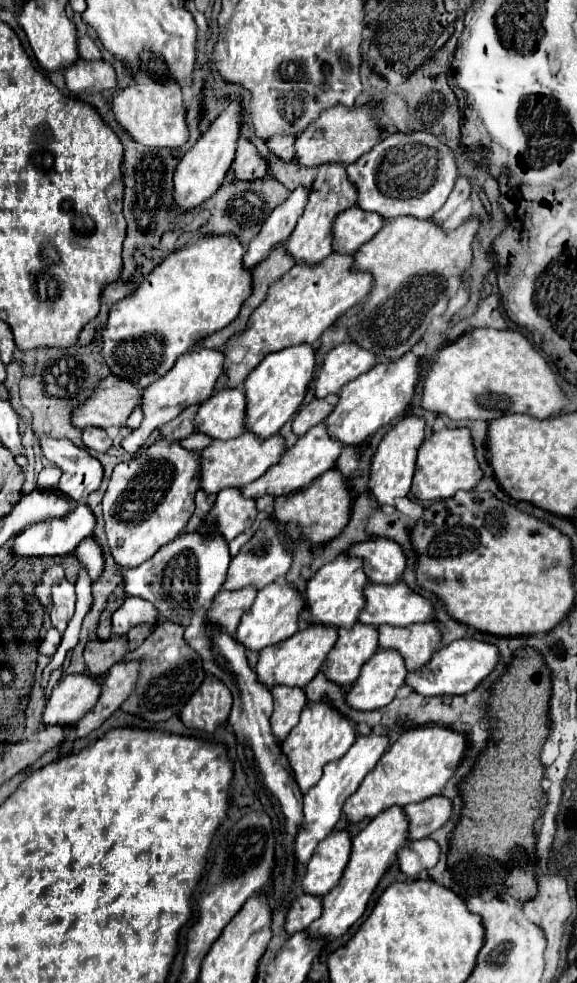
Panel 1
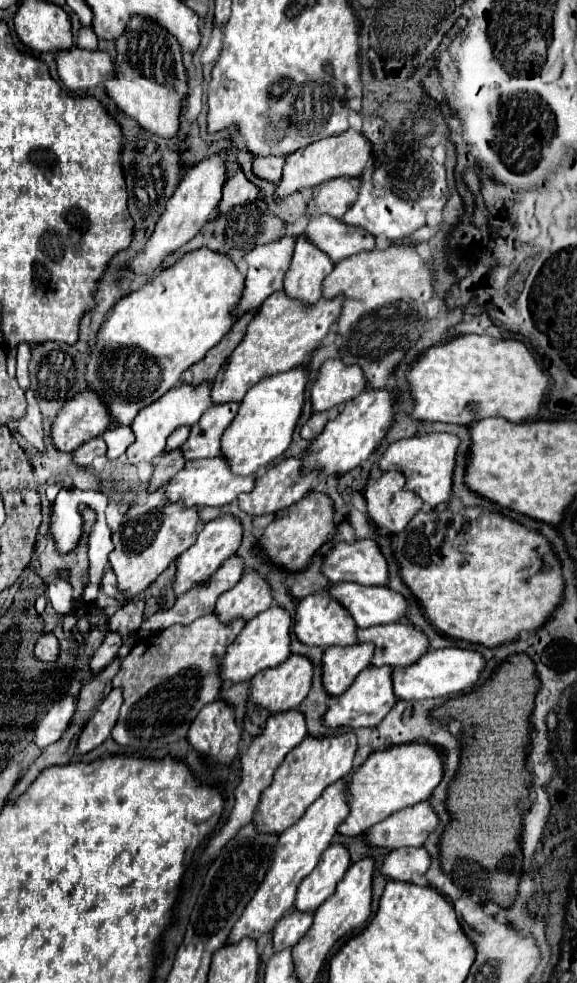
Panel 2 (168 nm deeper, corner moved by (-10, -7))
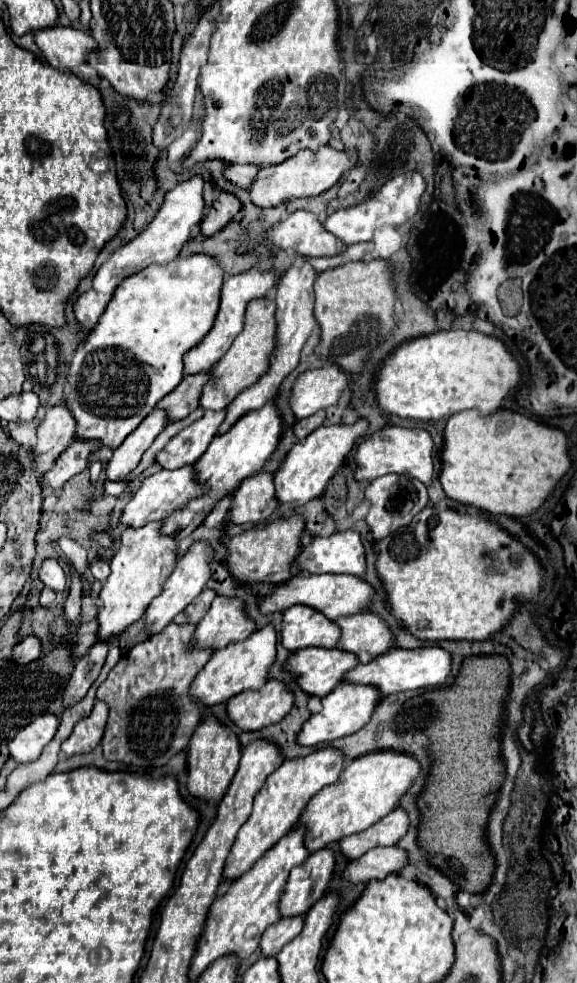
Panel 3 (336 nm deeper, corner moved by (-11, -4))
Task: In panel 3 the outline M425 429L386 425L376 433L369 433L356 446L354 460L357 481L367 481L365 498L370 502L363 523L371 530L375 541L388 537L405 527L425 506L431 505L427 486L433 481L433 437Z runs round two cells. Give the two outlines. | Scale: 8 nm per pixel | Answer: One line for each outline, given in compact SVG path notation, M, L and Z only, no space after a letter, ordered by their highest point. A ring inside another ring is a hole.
M394 424L386 425L376 433L369 433L356 446L354 460L356 469L354 477L357 481L373 481L382 475L399 474L413 478L424 486L433 481L433 437L425 429L403 428Z
M387 474L368 482L365 488L365 498L370 502L369 512L366 514L363 523L371 530L372 538L375 541L388 537L396 532L398 528L405 527L419 514L425 506L431 505L428 497L427 486L420 481L407 478L399 474Z

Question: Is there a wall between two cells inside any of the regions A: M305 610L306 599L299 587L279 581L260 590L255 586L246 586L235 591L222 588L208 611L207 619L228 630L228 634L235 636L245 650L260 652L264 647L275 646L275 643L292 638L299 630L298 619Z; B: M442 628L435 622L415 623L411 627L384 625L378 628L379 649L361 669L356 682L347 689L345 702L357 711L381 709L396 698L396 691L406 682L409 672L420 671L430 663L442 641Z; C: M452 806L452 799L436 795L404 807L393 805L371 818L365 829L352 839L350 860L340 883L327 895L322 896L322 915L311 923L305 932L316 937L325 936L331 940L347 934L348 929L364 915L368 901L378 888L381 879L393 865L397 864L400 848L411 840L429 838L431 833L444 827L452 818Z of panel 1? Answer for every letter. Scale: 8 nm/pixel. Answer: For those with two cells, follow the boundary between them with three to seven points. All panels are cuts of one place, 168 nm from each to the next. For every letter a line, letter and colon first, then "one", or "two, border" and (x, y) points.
A: two, border (259, 590), (255, 594), (250, 606), (240, 616), (235, 635)
B: two, border (379, 648), (397, 650), (409, 671)
C: two, border (404, 807), (403, 811), (408, 821), (407, 831), (410, 840)

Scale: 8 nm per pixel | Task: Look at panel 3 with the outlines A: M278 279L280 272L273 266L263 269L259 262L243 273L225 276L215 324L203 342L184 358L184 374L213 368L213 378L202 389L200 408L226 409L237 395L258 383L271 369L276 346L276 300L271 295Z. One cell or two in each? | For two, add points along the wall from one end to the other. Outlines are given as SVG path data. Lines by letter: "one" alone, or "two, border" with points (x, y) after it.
A: two, border (270, 296), (265, 295), (254, 298), (246, 306), (242, 329), (213, 365), (213, 368)

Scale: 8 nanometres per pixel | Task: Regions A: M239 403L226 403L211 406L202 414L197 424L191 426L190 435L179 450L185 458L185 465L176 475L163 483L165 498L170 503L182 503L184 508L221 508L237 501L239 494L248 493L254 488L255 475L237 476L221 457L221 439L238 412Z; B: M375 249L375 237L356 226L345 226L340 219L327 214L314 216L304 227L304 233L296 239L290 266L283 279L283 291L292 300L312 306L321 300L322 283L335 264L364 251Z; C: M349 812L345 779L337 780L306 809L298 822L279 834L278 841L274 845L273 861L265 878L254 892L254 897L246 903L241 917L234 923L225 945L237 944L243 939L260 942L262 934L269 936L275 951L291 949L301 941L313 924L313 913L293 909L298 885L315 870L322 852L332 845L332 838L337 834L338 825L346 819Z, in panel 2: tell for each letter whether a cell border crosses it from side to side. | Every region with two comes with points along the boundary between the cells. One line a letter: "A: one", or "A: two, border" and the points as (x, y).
A: two, border (220, 455), (202, 458), (185, 461)
B: two, border (301, 237), (305, 237), (318, 247), (334, 265)
C: two, border (292, 908), (273, 926), (269, 936)

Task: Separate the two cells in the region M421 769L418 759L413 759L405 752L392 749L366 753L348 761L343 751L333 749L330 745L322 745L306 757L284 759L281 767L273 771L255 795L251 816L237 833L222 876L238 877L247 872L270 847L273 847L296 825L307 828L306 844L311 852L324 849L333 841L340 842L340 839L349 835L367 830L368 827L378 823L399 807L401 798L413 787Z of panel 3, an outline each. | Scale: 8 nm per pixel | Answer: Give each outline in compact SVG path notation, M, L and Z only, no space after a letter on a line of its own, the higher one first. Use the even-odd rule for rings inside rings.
M322 745L306 757L284 759L281 767L273 771L255 795L251 816L237 833L222 876L238 877L247 872L270 847L298 824L303 810L319 790L339 779L347 761L343 751L330 745Z
M392 749L366 753L347 761L346 767L341 776L339 776L339 779L320 789L318 795L315 795L309 801L300 816L297 825L307 828L306 844L308 849L311 852L324 849L330 843L333 843L333 841L340 842L340 839L367 830L368 827L391 814L391 811L399 807L399 802L403 795L413 787L417 777L420 775L419 773L421 773L421 769L421 763L418 759L413 759L410 754L405 752Z

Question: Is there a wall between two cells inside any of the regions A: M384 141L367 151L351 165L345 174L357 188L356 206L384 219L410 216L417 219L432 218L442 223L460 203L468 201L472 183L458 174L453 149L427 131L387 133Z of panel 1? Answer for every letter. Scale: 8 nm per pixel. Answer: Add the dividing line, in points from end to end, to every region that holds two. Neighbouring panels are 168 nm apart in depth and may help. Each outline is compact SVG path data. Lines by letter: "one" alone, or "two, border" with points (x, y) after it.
A: two, border (459, 176), (455, 179), (452, 190), (446, 200), (430, 217)

